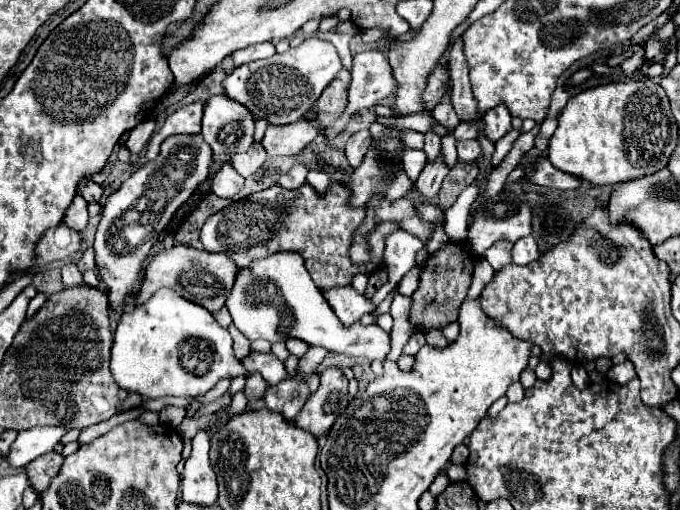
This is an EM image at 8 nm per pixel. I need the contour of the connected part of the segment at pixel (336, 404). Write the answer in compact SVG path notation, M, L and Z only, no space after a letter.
M326 368L320 374L320 386L308 396L306 404L298 412L294 424L308 430L314 438L324 436L334 424L336 416L344 412L348 404L348 380L340 368Z

